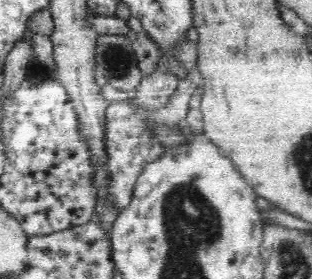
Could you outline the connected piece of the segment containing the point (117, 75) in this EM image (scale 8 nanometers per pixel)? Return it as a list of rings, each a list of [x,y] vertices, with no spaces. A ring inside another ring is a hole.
[[[102,35],[95,39],[96,71],[120,91],[132,91],[144,74],[127,35]]]

